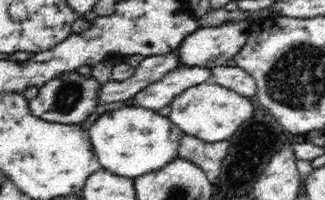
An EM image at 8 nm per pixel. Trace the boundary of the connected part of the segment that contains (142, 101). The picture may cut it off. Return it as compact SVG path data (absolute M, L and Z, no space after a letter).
M182 65L169 71L162 79L149 85L146 89L136 93L132 98L132 106L158 112L170 107L172 100L189 87L200 85L212 80L212 67L198 67L197 65Z

